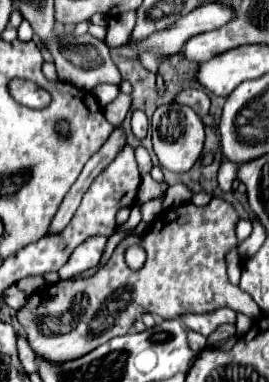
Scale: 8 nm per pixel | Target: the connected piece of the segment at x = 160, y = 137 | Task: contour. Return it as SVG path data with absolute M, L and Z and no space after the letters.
M180 103L160 105L152 115L150 131L152 131L154 153L162 167L174 173L186 173L198 161L204 145L204 123L188 105L180 105Z

